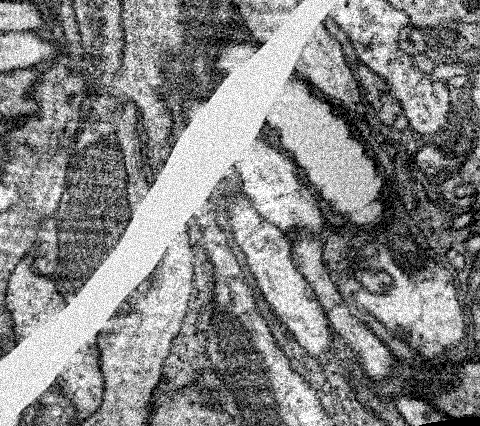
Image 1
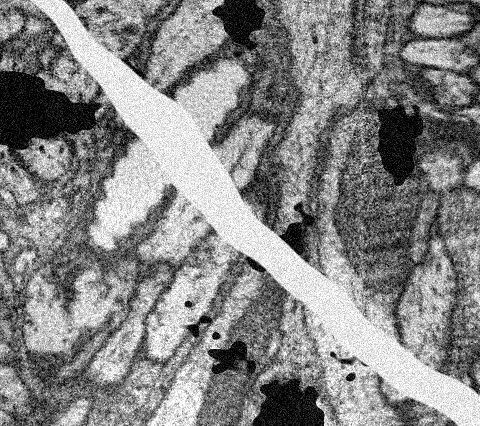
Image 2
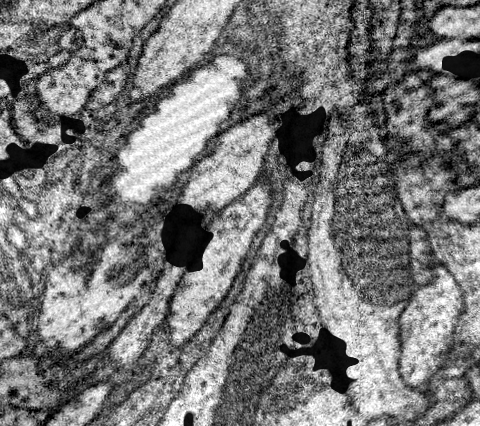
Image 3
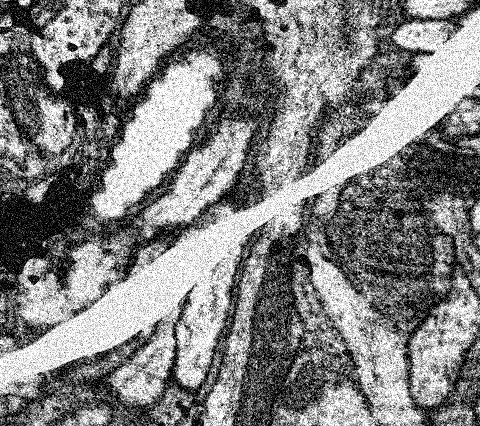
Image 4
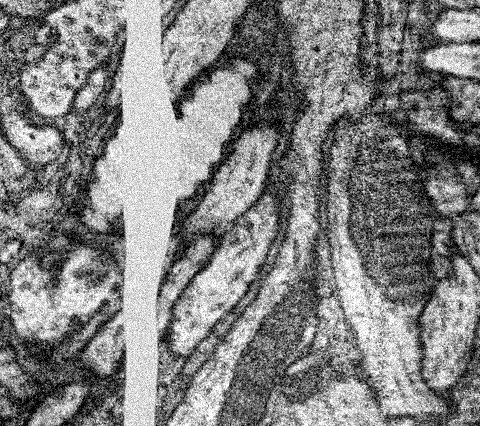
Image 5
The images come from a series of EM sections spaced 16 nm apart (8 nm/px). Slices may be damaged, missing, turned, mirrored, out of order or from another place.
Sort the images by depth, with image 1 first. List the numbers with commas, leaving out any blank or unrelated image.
1, 3, 5, 2, 4

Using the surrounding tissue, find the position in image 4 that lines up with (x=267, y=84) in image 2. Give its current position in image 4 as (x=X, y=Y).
(x=246, y=75)

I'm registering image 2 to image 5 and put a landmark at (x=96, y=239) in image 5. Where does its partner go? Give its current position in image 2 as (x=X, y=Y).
(x=103, y=255)

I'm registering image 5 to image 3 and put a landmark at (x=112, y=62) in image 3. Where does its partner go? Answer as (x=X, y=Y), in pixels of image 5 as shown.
(x=92, y=60)

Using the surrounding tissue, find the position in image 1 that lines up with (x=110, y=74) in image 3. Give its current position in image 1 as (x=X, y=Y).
(x=378, y=82)

